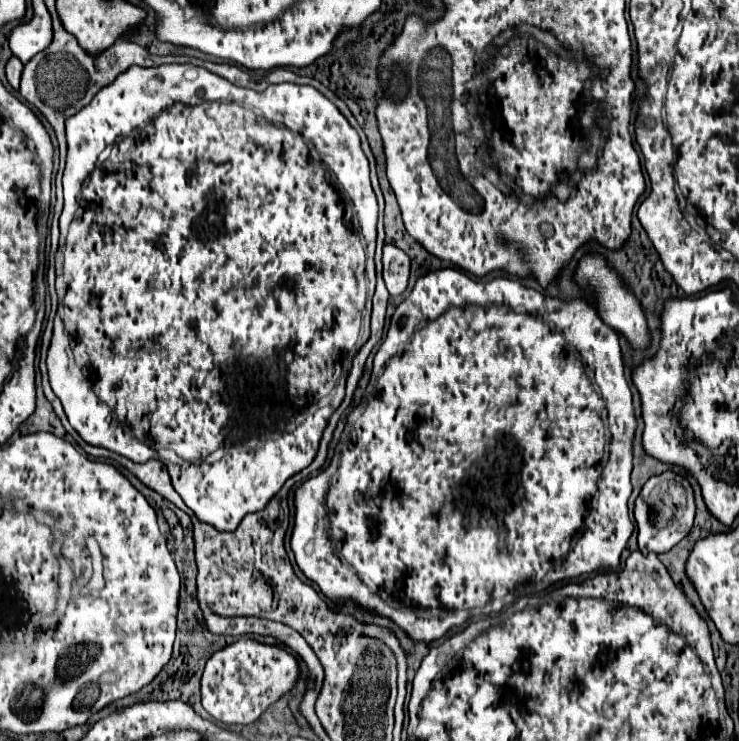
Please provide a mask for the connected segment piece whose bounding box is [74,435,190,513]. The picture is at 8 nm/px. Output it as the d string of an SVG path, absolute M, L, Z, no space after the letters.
M74 435L74 439L78 441L78 445L80 445L86 453L90 453L90 455L94 455L94 457L98 457L98 459L110 459L110 461L116 461L116 463L124 465L124 467L126 467L128 471L132 471L146 487L154 489L156 493L160 493L162 497L166 497L168 501L172 501L176 507L180 507L182 511L190 513L188 507L184 505L184 501L182 501L182 499L178 497L178 493L174 491L174 487L172 487L172 483L170 483L170 475L168 475L166 467L164 467L160 461L152 459L152 461L146 461L146 463L134 463L134 461L122 457L122 455L112 453L112 451L106 451L106 449L100 449L100 447L94 447L94 445L88 445L80 435Z

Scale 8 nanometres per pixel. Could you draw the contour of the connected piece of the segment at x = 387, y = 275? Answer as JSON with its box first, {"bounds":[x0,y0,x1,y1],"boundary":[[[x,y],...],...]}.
{"bounds":[384,245,410,297],"boundary":[[[384,245],[384,281],[392,297],[398,297],[406,291],[410,277],[410,259],[404,251],[394,245]]]}

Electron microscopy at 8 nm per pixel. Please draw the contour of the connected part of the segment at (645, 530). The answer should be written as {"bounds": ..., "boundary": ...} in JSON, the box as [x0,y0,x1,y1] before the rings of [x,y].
{"bounds":[634,471,694,553],"boundary":[[[666,471],[662,475],[656,475],[646,481],[642,487],[642,493],[636,499],[634,505],[634,517],[638,523],[638,545],[640,551],[646,553],[666,553],[676,543],[680,543],[694,521],[694,495],[690,481],[684,473]]]}

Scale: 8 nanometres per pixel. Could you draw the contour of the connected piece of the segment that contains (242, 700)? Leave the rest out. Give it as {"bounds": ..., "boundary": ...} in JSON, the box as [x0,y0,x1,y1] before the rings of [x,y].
{"bounds":[202,639,298,725],"boundary":[[[240,639],[216,651],[202,675],[202,707],[222,723],[248,725],[256,721],[268,705],[292,689],[298,677],[296,659],[278,645],[264,645],[252,639]]]}

